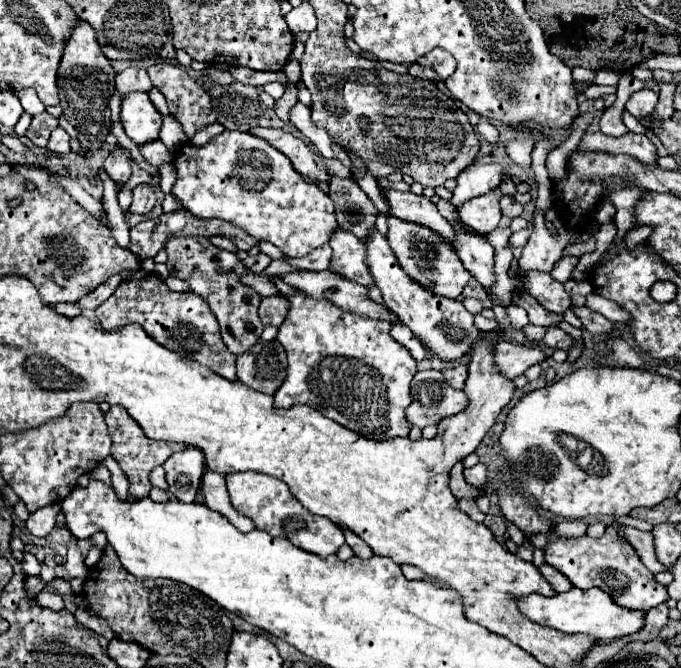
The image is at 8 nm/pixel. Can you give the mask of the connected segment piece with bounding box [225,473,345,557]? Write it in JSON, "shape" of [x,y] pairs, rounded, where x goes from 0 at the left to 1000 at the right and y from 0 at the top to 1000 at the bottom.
{"shape":[[[342,708],[333,711],[333,735],[339,741],[339,756],[360,774],[374,783],[374,792],[392,795],[401,804],[421,804],[430,816],[445,825],[463,828],[468,834],[480,834],[495,828],[495,822],[507,813],[504,795],[483,780],[480,774],[468,774],[454,768],[424,735],[424,729],[395,711],[383,708]]]}

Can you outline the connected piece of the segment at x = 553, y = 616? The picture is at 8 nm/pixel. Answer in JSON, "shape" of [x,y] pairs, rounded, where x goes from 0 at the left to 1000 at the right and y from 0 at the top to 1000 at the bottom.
{"shape":[[[841,879],[838,885],[818,888],[815,894],[774,891],[774,894],[765,894],[759,903],[762,903],[765,918],[791,936],[812,939],[827,948],[859,948],[885,963],[906,957],[906,954],[935,948],[941,939],[947,939],[947,918],[938,918],[930,912],[915,912],[912,906],[903,906],[903,900],[897,900],[897,891],[877,879],[862,882],[862,885]]]}

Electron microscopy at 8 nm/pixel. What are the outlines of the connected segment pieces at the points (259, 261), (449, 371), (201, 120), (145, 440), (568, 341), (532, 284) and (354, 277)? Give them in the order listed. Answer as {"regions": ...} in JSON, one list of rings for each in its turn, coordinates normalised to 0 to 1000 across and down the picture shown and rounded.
{"regions":[[[[382,377],[376,383],[364,383],[361,388],[355,389],[355,392],[363,401],[379,410],[386,407],[395,398],[399,388]]],[[[662,543],[656,552],[651,552],[653,570],[665,579],[665,582],[680,582],[683,567],[686,567],[686,546],[680,543]]],[[[231,94],[231,97],[222,97],[216,106],[219,106],[219,115],[222,115],[225,127],[242,142],[242,148],[248,154],[248,166],[266,184],[275,208],[280,208],[292,193],[310,187],[319,178],[319,172],[316,172],[316,166],[310,160],[307,139],[289,121],[283,121],[275,112],[272,103],[254,97],[254,94]]],[[[166,606],[157,621],[154,621],[154,633],[160,639],[160,651],[166,657],[166,669],[163,669],[163,681],[169,684],[169,690],[175,693],[175,699],[186,708],[189,714],[189,741],[198,744],[198,747],[207,747],[207,744],[216,744],[219,735],[222,735],[222,723],[219,723],[219,708],[225,699],[231,696],[239,696],[245,690],[245,684],[251,681],[251,672],[245,663],[239,660],[222,660],[210,645],[207,639],[186,621],[186,615],[181,615],[181,609],[175,606]]],[[[806,490],[797,510],[812,522],[838,522],[841,519],[841,504],[824,496],[821,490]]],[[[774,406],[765,412],[768,430],[780,439],[803,466],[830,469],[838,460],[838,445],[827,433],[827,424],[812,418],[806,409],[794,406]]],[[[495,343],[492,352],[486,355],[483,367],[489,370],[489,388],[486,388],[486,400],[492,406],[501,406],[510,418],[536,427],[536,430],[548,430],[551,421],[545,421],[545,406],[539,403],[533,385],[536,376],[533,373],[533,361],[527,361],[518,349],[510,349],[504,343]]]]}

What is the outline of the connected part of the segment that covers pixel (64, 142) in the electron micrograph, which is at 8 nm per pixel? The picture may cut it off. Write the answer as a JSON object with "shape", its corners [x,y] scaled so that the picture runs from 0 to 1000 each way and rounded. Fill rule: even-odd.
{"shape":[[[84,190],[75,205],[72,205],[72,214],[69,214],[69,223],[75,229],[104,229],[104,220],[101,220],[101,202]]]}

